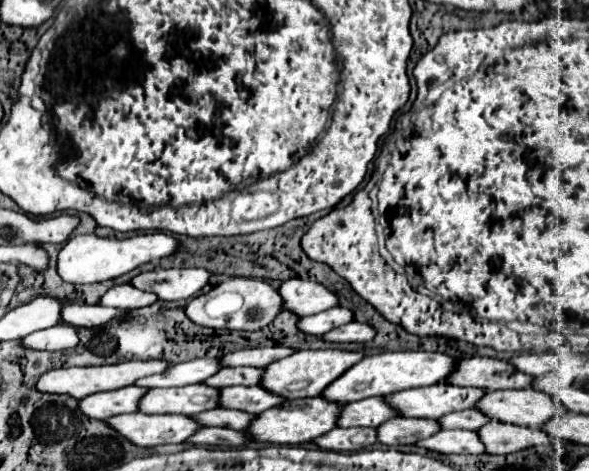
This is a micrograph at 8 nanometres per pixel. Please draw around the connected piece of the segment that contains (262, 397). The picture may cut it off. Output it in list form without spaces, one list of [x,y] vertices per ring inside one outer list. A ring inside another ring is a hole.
[[[225,387],[219,391],[219,407],[239,409],[251,415],[259,415],[261,411],[283,403],[275,395],[269,395],[263,387]]]

